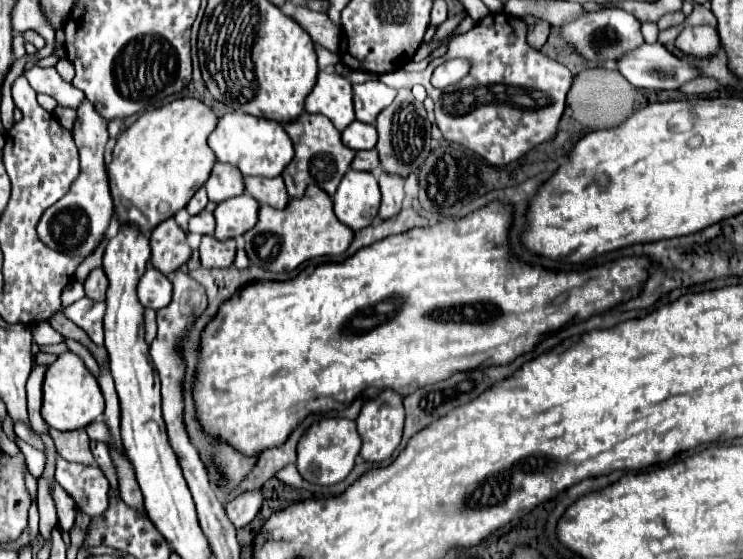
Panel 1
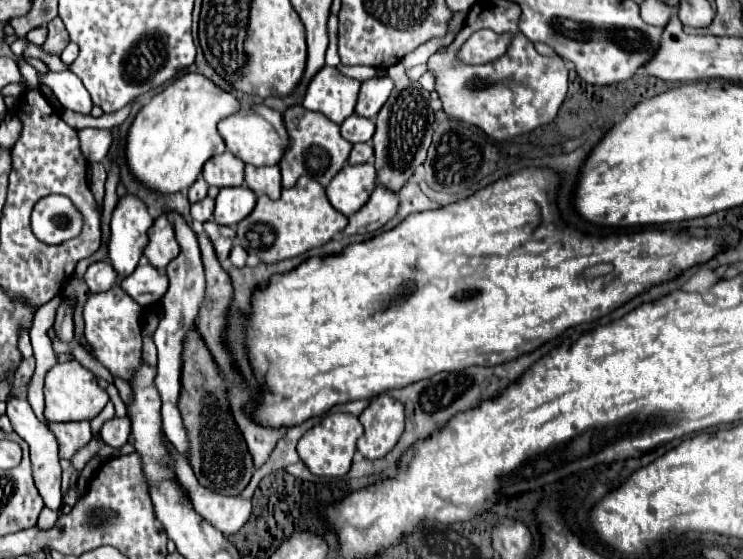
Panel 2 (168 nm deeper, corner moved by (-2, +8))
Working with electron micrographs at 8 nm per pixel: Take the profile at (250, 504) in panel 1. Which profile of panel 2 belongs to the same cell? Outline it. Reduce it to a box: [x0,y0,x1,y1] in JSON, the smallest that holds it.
[167,447,251,537]

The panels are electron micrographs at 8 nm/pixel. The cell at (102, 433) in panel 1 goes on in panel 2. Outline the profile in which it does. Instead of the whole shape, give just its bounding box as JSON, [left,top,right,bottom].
[101,417,131,449]

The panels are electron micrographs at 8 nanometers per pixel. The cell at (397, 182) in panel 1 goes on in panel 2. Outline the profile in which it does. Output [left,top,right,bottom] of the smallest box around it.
[343,185,399,235]

